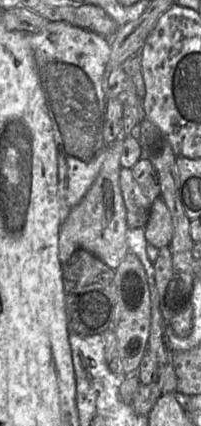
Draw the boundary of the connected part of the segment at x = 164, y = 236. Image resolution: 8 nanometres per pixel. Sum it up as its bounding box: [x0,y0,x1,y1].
[144,197,173,248]

